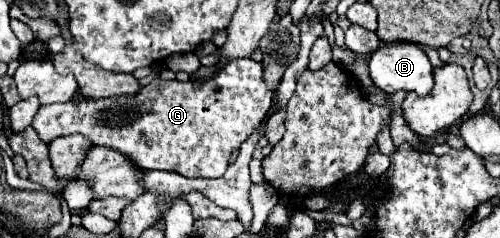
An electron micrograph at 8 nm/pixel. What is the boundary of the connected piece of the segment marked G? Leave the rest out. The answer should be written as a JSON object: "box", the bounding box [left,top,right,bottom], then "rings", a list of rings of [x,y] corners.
{"box":[33,58,275,178],"rings":[[[237,58],[225,64],[217,78],[209,80],[189,80],[165,82],[161,78],[151,80],[135,96],[109,96],[109,98],[77,98],[65,104],[43,104],[35,118],[33,128],[39,138],[47,144],[61,134],[83,134],[93,144],[113,148],[129,158],[141,170],[169,170],[179,172],[187,178],[217,178],[223,176],[229,166],[229,156],[261,126],[263,118],[273,106],[275,92],[267,86],[263,78],[263,64],[253,58]]]}

